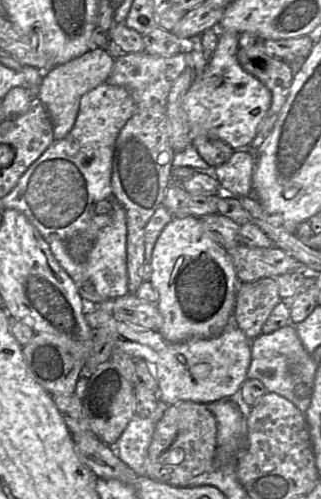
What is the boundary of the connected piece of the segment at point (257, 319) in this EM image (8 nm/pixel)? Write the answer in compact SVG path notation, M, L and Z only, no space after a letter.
M276 278L240 284L232 317L246 337L253 340L264 334L262 327L280 301Z

